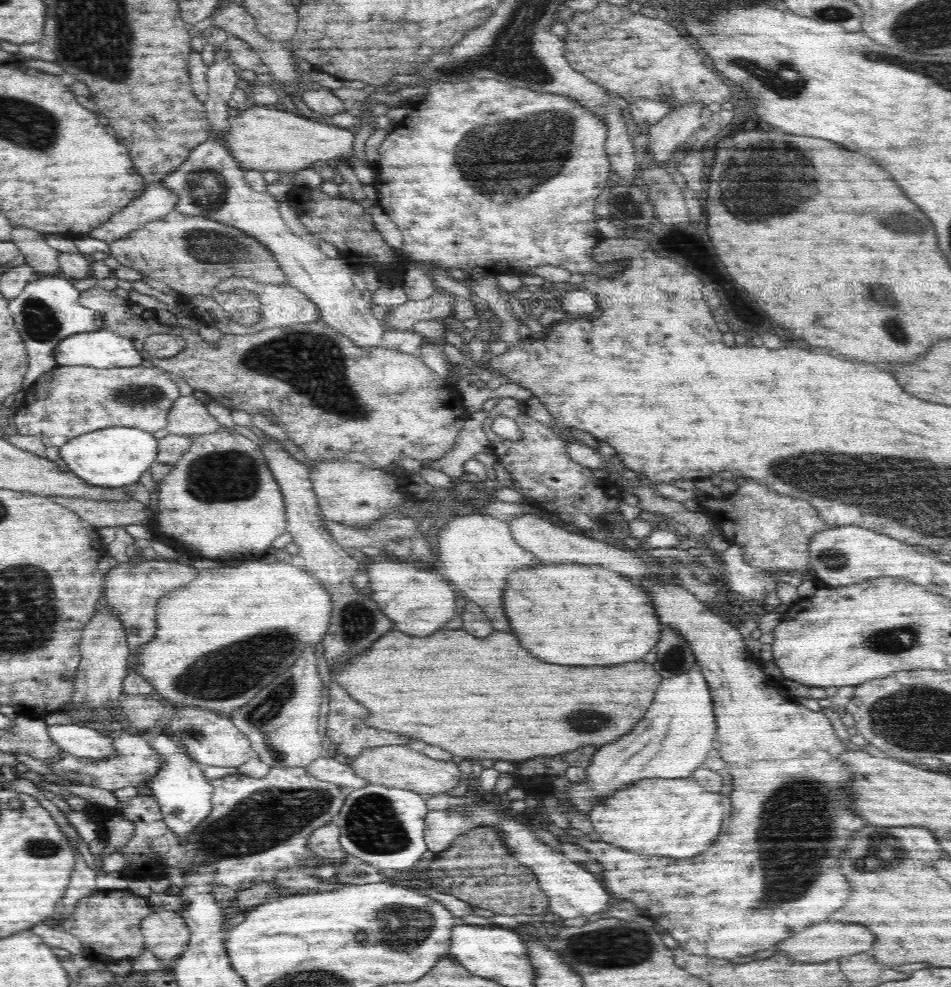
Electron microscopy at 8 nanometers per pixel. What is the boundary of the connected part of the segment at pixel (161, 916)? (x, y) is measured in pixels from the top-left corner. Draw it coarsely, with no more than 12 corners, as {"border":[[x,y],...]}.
{"border":[[153,907],[144,945],[172,970],[190,929],[176,911]]}

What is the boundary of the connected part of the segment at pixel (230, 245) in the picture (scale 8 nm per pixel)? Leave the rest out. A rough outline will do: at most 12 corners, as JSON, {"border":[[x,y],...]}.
{"border":[[172,211],[108,243],[121,265],[212,300],[230,278],[289,284],[266,245]]}

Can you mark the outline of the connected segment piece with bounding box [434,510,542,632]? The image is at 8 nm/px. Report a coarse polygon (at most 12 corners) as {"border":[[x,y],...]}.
{"border":[[480,510],[448,519],[435,550],[444,576],[512,632],[508,576],[542,564],[507,522]]}

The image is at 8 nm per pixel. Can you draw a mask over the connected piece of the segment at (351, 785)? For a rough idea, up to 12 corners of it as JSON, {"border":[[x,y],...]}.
{"border":[[322,756],[307,768],[323,782],[349,793],[369,783],[348,764]]}

